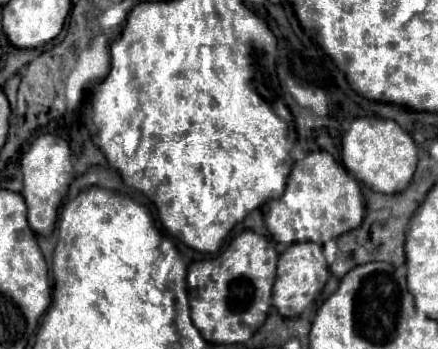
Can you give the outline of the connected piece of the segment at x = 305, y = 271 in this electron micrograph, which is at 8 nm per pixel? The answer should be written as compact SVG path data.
M337 239L323 245L315 242L293 243L287 247L277 263L277 279L273 285L273 305L283 317L297 317L303 309L317 299L330 276L329 263L335 262L339 253Z

